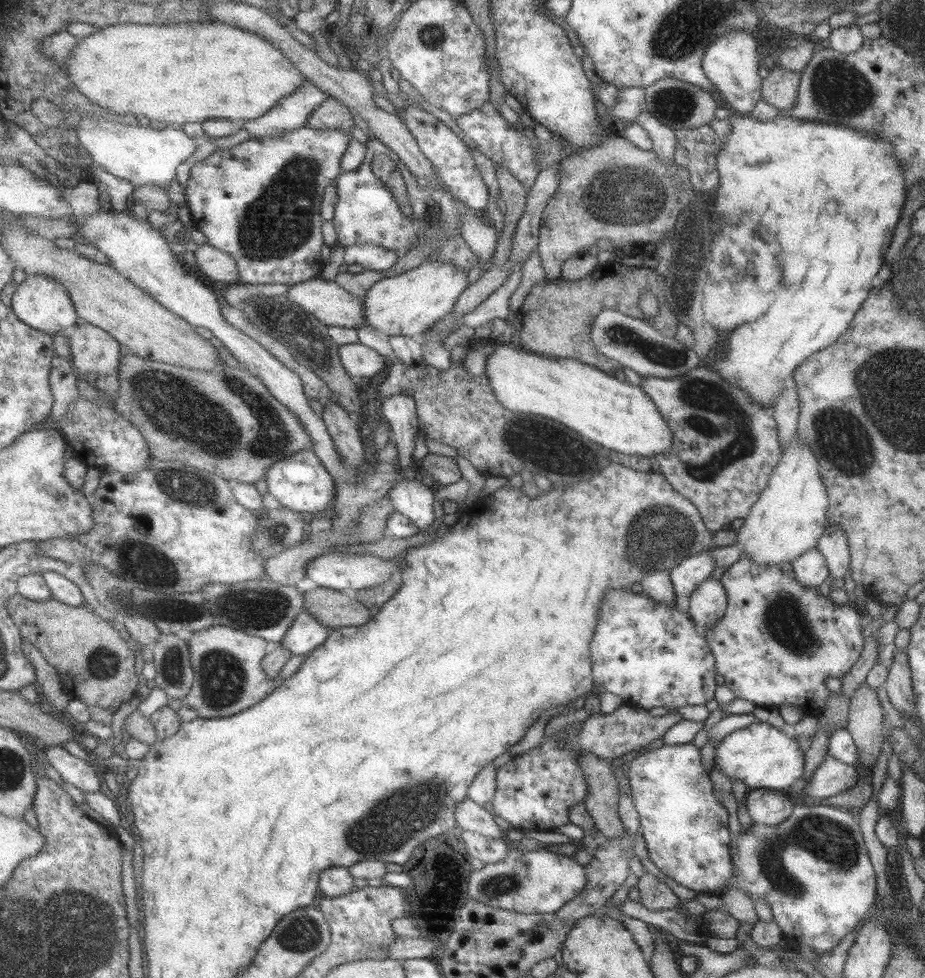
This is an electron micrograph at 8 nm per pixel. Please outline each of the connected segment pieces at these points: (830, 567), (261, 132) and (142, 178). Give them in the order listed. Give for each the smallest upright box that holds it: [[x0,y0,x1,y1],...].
[[815,525,850,580],[243,79,330,138],[78,115,201,188]]

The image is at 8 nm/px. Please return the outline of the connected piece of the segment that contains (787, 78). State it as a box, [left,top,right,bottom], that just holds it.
[760,66,800,111]

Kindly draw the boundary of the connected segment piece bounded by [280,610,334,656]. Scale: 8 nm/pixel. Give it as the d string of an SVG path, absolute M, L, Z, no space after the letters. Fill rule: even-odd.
M305 610L295 619L280 645L292 650L293 656L305 656L322 645L333 628L321 624L310 612Z

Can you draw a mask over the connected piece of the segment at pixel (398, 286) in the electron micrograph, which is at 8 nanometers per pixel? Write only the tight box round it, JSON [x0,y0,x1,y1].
[364,260,469,338]

